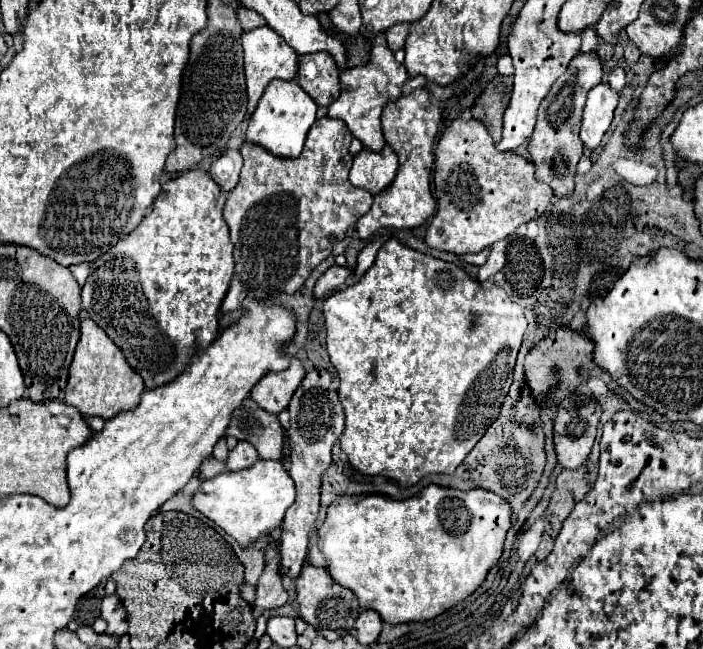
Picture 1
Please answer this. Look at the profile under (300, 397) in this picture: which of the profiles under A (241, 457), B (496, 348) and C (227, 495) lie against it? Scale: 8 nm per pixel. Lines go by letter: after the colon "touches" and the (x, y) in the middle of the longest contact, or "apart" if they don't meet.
A: apart
B: touches (343, 412)
C: touches (294, 498)

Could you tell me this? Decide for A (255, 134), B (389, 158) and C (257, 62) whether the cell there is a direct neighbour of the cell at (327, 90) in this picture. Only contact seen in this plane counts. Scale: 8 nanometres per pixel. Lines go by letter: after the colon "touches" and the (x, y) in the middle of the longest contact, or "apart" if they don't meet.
A: touches (306, 92)
B: apart
C: touches (298, 68)

